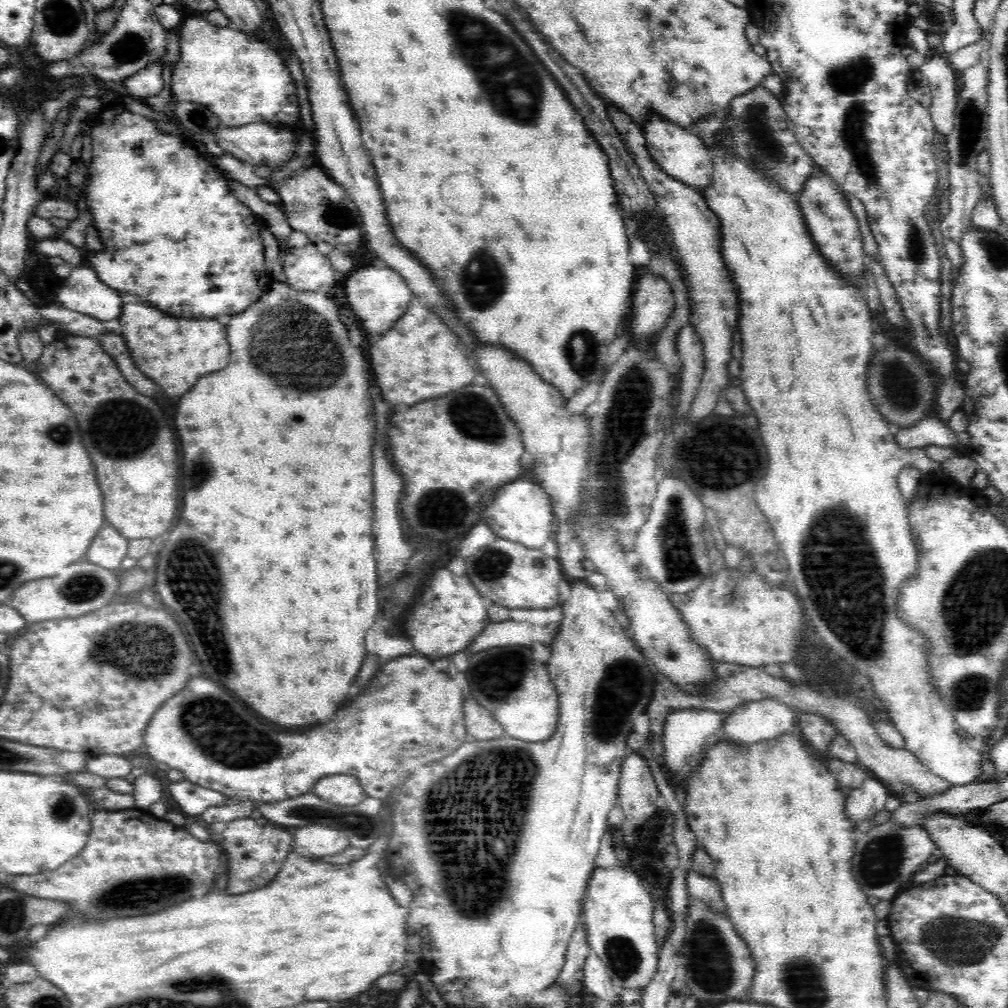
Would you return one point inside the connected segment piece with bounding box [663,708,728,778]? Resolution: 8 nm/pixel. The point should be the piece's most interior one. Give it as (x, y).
(686, 731)

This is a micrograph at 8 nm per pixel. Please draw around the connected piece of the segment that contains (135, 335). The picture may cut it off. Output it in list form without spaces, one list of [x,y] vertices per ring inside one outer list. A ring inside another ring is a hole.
[[[131,300],[125,302],[118,318],[122,338],[137,370],[156,382],[166,396],[186,394],[200,376],[228,366],[231,350],[227,332],[216,320],[176,320],[175,316],[164,316],[154,308],[144,308],[144,304]]]

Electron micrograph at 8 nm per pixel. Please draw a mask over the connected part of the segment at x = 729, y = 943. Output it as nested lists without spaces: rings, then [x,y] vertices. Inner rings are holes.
[[[696,900],[686,919],[686,940],[680,954],[686,959],[686,971],[690,972],[690,982],[694,996],[700,1000],[734,1000],[740,998],[751,988],[755,979],[756,964],[751,949],[736,933],[733,923],[726,914],[714,914],[714,910]]]

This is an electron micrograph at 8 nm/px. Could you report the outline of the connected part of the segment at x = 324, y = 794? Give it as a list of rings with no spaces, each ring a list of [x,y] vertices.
[[[344,775],[322,777],[313,784],[310,792],[340,806],[352,806],[367,797],[355,776]]]

